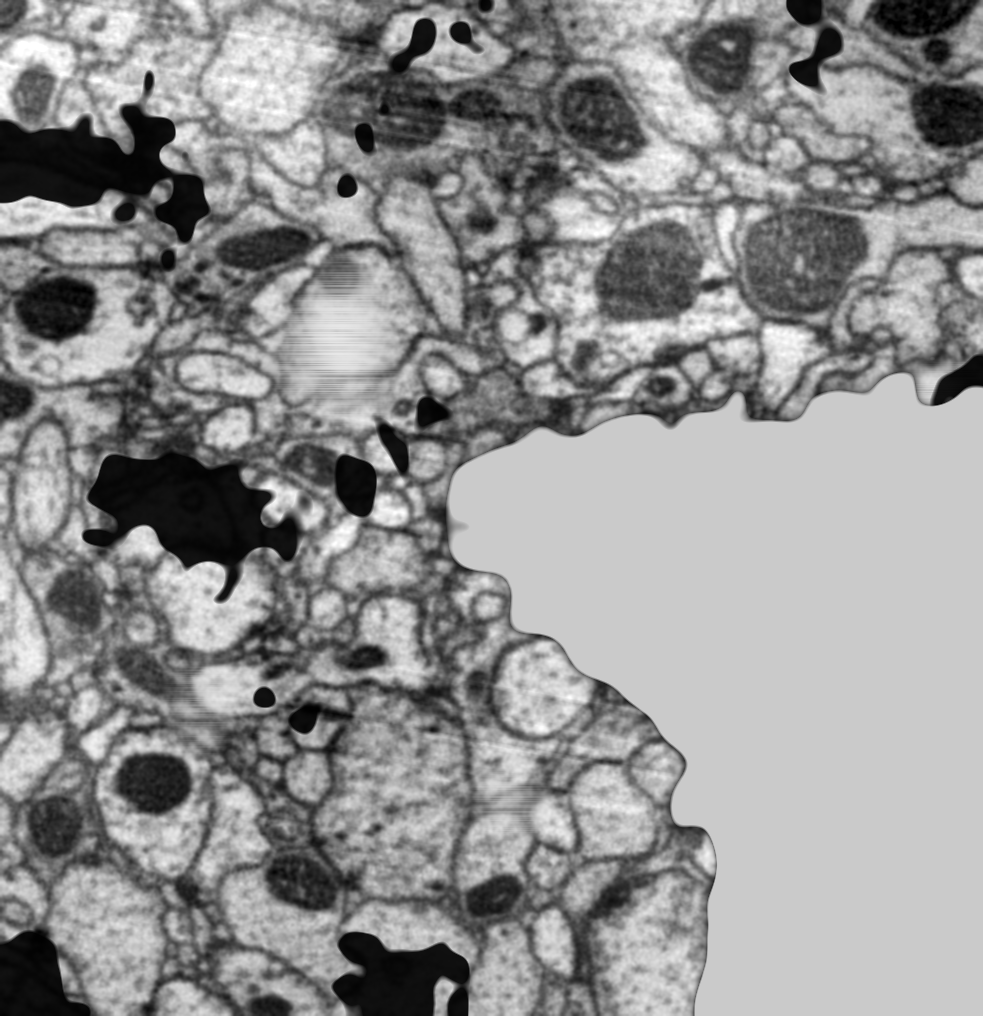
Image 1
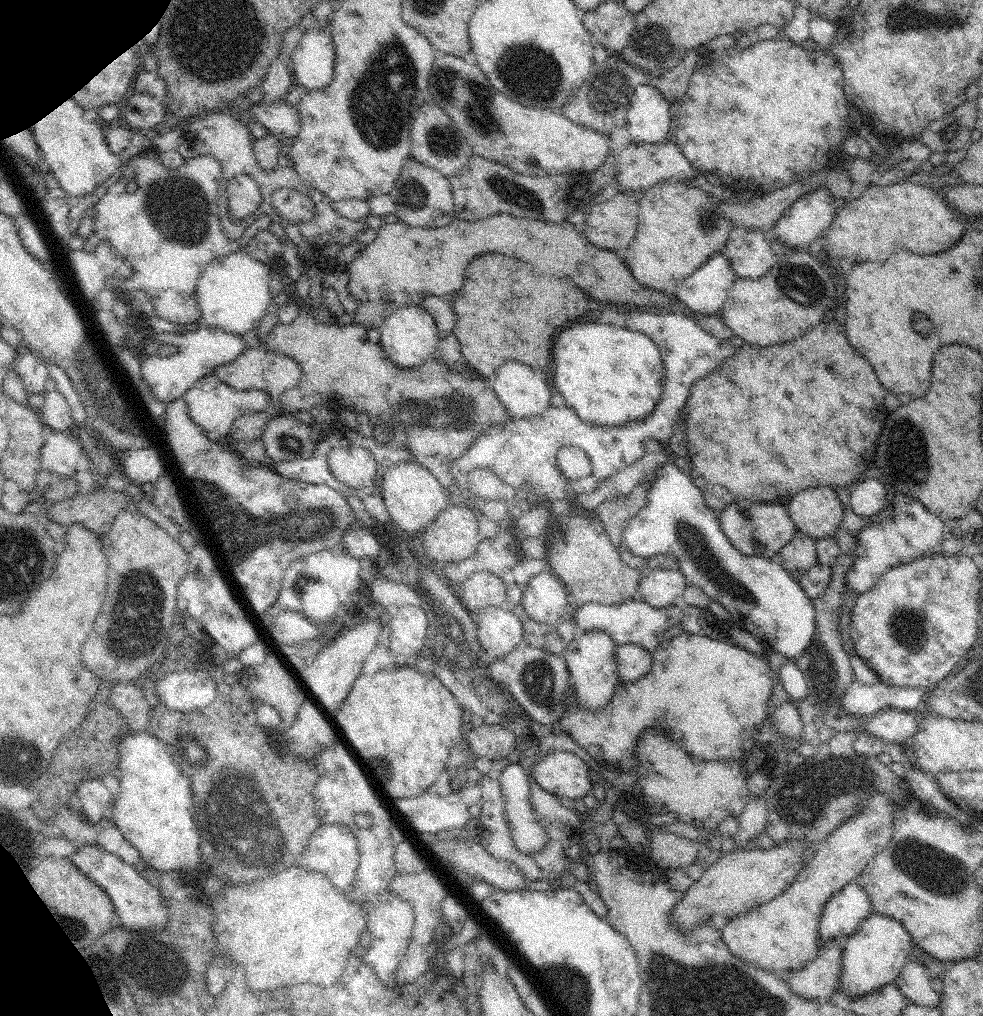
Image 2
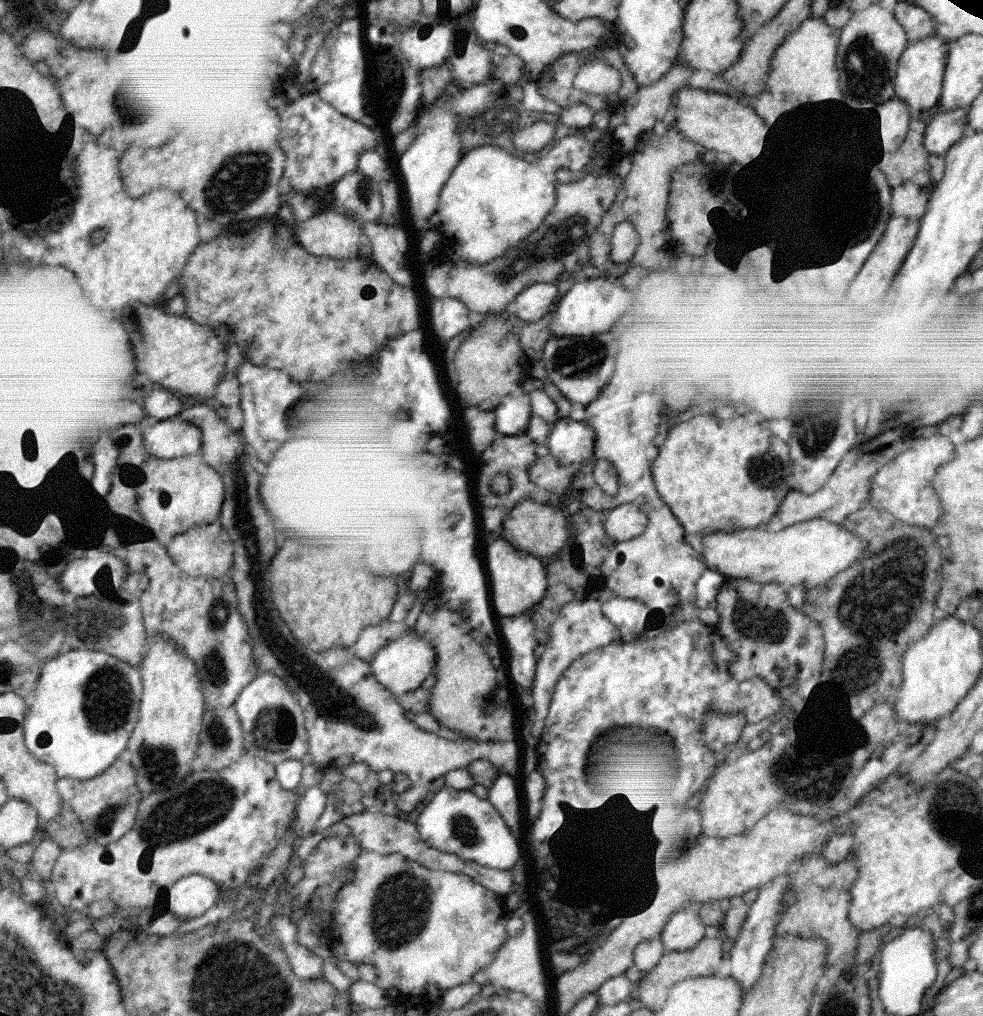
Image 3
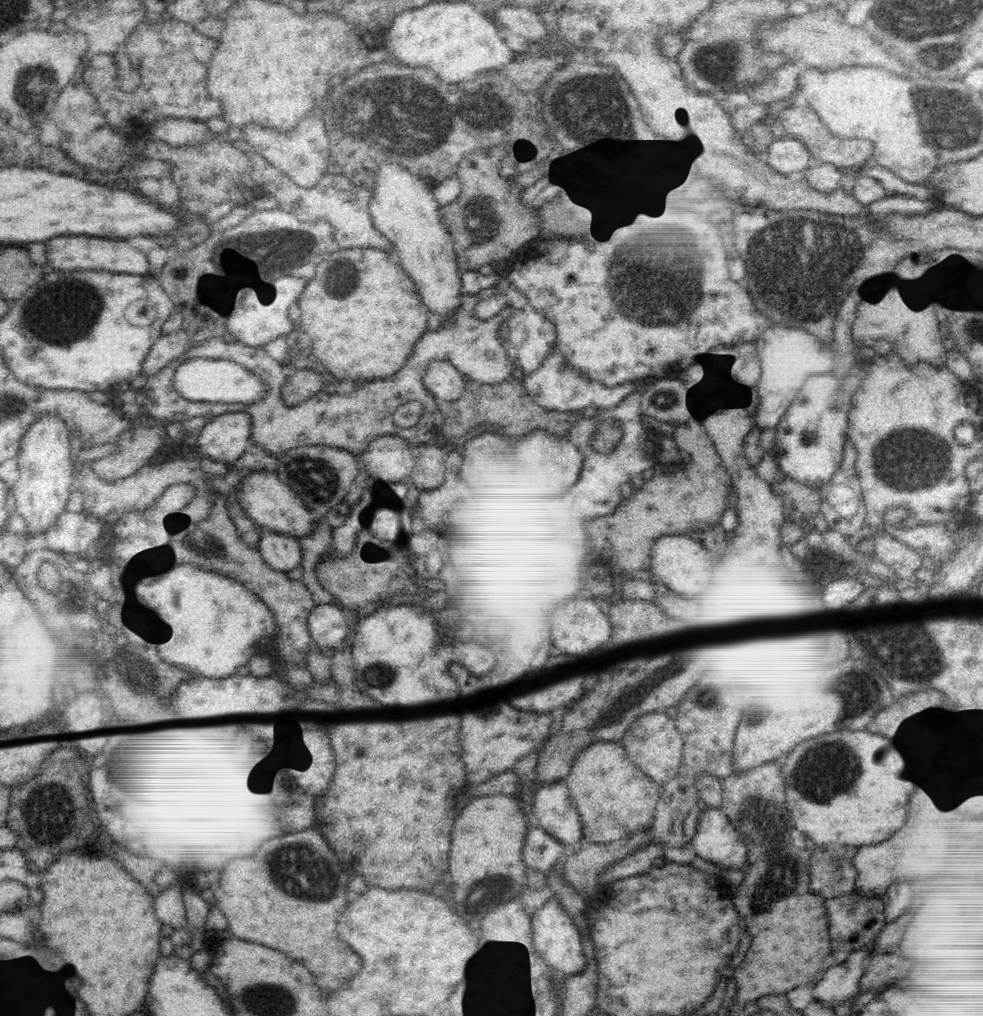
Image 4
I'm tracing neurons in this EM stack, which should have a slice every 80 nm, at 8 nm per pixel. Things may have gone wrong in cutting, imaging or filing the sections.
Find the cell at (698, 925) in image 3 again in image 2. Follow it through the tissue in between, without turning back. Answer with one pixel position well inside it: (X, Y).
(60, 455)

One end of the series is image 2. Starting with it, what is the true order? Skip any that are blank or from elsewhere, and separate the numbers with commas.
2, 1, 4, 3

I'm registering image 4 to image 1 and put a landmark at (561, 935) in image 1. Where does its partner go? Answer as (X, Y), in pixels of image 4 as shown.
(560, 926)

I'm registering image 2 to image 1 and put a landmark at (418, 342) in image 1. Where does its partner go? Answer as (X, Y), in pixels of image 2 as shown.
(388, 669)

